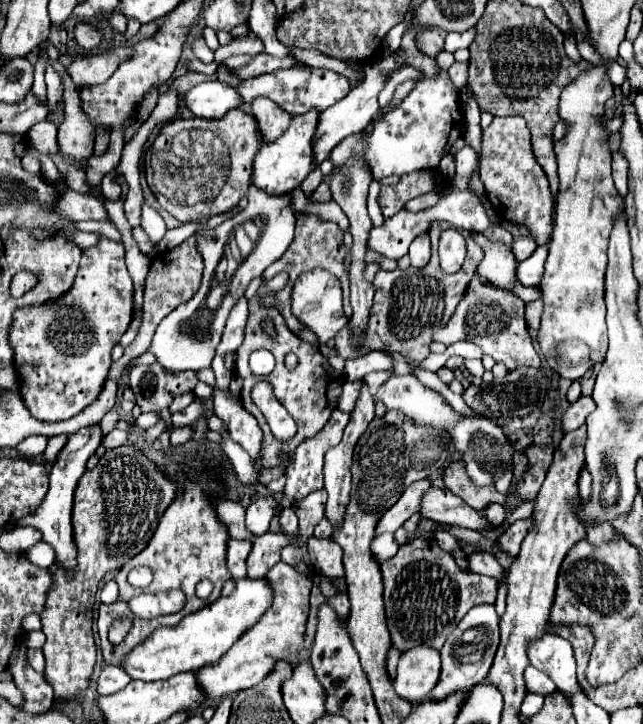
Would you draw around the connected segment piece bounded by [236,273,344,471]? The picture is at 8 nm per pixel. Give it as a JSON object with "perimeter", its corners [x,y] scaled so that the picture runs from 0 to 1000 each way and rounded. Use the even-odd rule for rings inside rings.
{"perimeter":[[[435,377],[435,380],[423,383],[420,388],[407,391],[407,396],[404,396],[401,405],[398,405],[398,410],[386,419],[386,421],[389,421],[389,438],[386,438],[386,449],[383,449],[383,465],[379,465],[379,474],[373,477],[373,482],[367,485],[367,488],[370,488],[367,515],[379,523],[379,535],[376,535],[376,543],[373,543],[376,559],[379,559],[379,562],[398,562],[398,559],[392,557],[392,551],[389,551],[389,540],[392,540],[392,532],[395,532],[398,526],[404,526],[404,521],[398,521],[398,518],[389,512],[389,507],[386,507],[386,493],[389,493],[389,488],[398,485],[398,482],[417,482],[417,485],[429,493],[429,510],[426,510],[414,523],[423,529],[423,537],[426,537],[426,543],[429,543],[429,548],[432,548],[432,554],[435,554],[442,562],[448,562],[445,568],[451,570],[451,576],[454,576],[454,579],[460,581],[460,587],[463,587],[463,598],[460,598],[454,606],[448,606],[448,609],[432,609],[432,606],[423,601],[423,595],[420,595],[411,573],[404,570],[404,565],[401,565],[401,562],[398,562],[398,565],[383,565],[386,570],[392,570],[392,573],[401,579],[401,584],[404,584],[404,590],[407,590],[407,595],[411,595],[411,620],[407,620],[407,623],[411,623],[411,634],[404,634],[401,640],[395,637],[395,642],[398,642],[401,651],[404,651],[407,645],[429,645],[429,642],[435,642],[435,634],[432,634],[435,620],[454,631],[454,626],[457,626],[457,620],[463,617],[467,609],[473,609],[476,604],[491,601],[491,595],[498,595],[498,593],[507,587],[516,565],[523,562],[529,537],[532,537],[532,532],[535,532],[535,521],[532,521],[526,512],[519,512],[519,507],[516,507],[516,504],[510,501],[510,496],[495,485],[495,479],[485,479],[482,474],[476,474],[476,471],[470,471],[463,463],[457,463],[457,460],[445,452],[442,438],[439,438],[439,432],[435,432],[429,424],[407,424],[407,421],[404,421],[404,410],[432,405],[435,399],[445,396],[445,391],[448,391],[448,380],[445,380],[445,377]],[[411,438],[420,438],[420,441],[426,443],[429,457],[432,457],[429,468],[420,468],[420,465],[404,454],[404,443],[407,443]],[[445,488],[457,488],[457,490],[463,493],[463,504],[457,512],[448,512],[448,510],[442,507],[442,490],[445,490]]]}

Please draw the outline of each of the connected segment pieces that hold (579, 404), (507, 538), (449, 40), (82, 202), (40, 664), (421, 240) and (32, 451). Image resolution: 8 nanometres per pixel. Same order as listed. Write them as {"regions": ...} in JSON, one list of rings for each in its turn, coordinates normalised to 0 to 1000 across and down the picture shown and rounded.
{"regions":[[[[905,546],[896,557],[890,557],[874,576],[874,593],[877,595],[893,595],[896,590],[908,587],[911,576],[927,565],[927,557],[921,554],[918,546]]],[[[824,711],[821,717],[799,720],[799,722],[784,733],[784,739],[778,742],[774,753],[778,753],[790,767],[806,767],[806,761],[809,761],[809,750],[812,750],[815,739],[818,739],[821,731],[827,728],[827,714],[830,714],[830,711]]],[[[728,40],[728,43],[722,43],[722,46],[697,46],[697,51],[694,51],[694,62],[691,62],[691,70],[706,73],[706,70],[712,70],[712,68],[731,65],[737,48],[740,48],[740,40]]],[[[106,261],[93,275],[93,294],[109,305],[166,305],[168,296],[157,278],[142,269],[118,267]]],[[[44,896],[44,916],[50,919],[53,927],[68,927],[68,905],[65,896]]],[[[666,322],[650,325],[641,333],[638,347],[635,347],[635,355],[638,355],[641,369],[659,369],[669,360],[669,325]]],[[[50,601],[50,604],[37,606],[25,620],[28,620],[37,631],[53,631],[53,628],[68,626],[68,620],[72,620],[72,615],[75,615],[75,612],[68,612],[68,609],[72,609],[68,601]]]]}

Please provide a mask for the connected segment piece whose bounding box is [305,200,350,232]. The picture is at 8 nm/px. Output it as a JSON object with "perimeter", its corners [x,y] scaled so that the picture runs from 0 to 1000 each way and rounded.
{"perimeter":[[[513,276],[507,280],[482,279],[479,290],[474,293],[490,296],[502,305],[523,307],[532,320],[544,320],[543,304],[538,296],[519,276]]]}

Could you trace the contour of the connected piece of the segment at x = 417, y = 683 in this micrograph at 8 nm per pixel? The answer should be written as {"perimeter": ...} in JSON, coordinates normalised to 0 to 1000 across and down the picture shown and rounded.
{"perimeter":[[[669,894],[628,899],[619,913],[619,932],[610,946],[625,965],[653,971],[669,963],[669,954],[678,949],[684,938],[684,921],[684,899],[672,899]]]}

